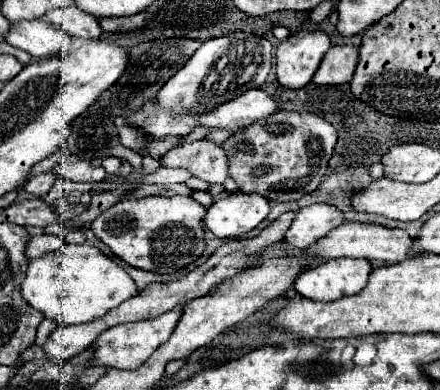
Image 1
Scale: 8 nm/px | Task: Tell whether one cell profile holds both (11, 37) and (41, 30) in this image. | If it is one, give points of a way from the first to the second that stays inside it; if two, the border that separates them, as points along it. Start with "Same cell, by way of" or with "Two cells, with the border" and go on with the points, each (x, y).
Same cell, by way of (33, 42)

